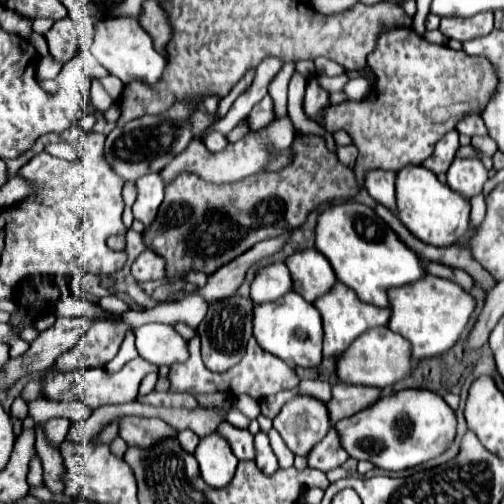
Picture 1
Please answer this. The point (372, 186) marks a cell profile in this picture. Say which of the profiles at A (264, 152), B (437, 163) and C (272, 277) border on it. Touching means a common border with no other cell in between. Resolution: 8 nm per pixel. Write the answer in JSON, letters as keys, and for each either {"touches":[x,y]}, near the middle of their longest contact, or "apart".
{"A":"apart","B":"apart","C":"apart"}

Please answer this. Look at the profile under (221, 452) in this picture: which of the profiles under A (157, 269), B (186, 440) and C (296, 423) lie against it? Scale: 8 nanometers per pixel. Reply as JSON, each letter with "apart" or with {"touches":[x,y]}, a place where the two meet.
{"A":"apart","B":{"touches":[196,445]},"C":"apart"}

